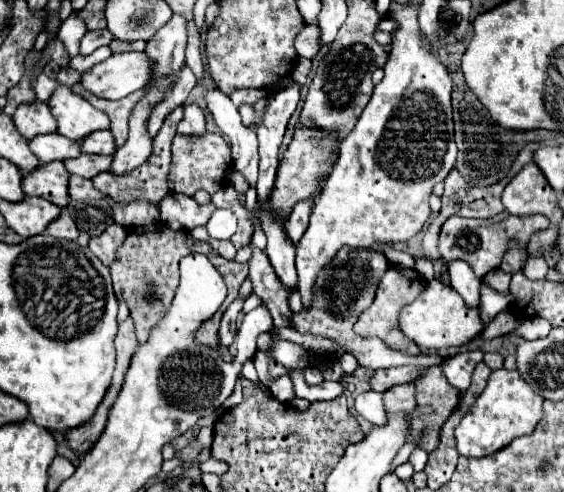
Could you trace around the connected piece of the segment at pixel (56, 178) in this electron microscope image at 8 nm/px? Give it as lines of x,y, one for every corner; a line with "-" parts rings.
63,162
45,164
45,166
41,164
41,168
35,168
23,174
21,188
27,196
43,196
45,200
57,206
67,206
69,202
67,178
69,178
69,172
65,170

